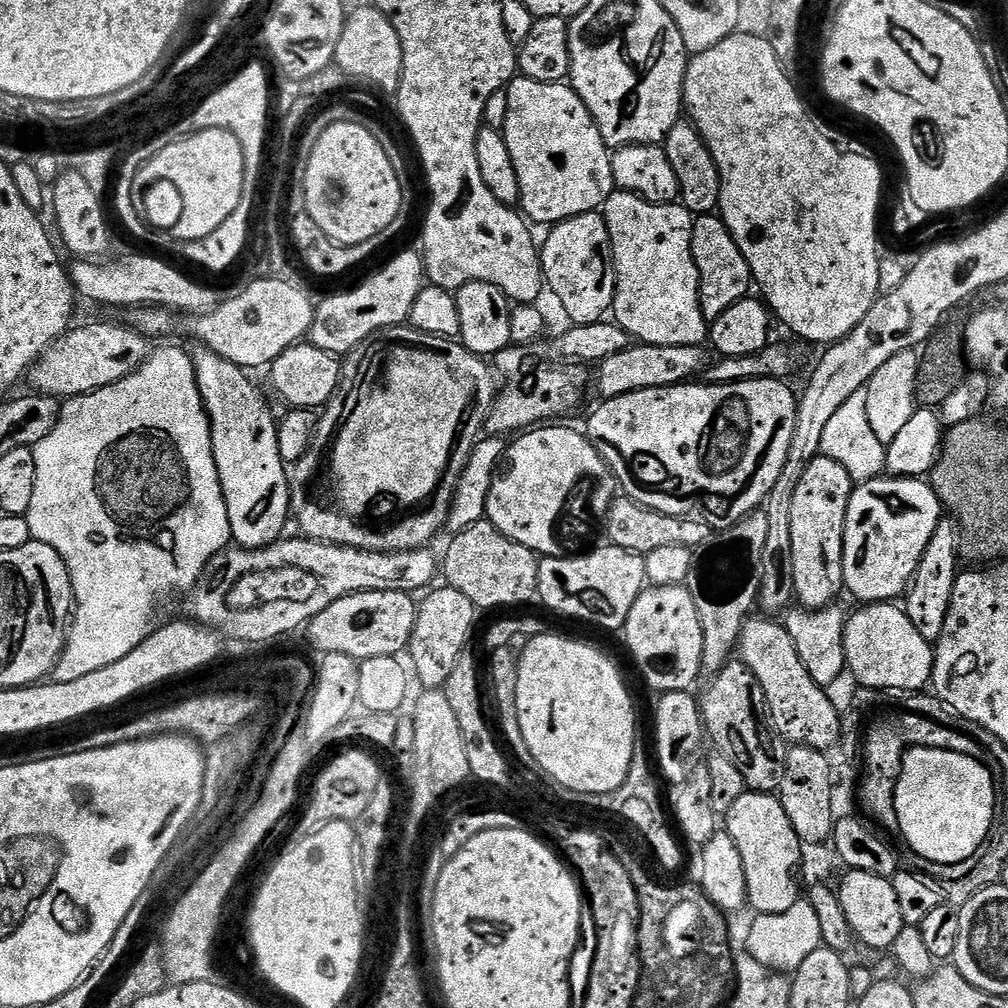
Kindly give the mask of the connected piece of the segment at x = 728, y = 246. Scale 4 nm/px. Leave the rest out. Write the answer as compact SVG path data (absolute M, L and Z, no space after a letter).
M700 214L692 221L692 253L694 262L698 266L700 279L700 305L704 319L711 322L734 306L734 302L745 299L748 291L753 291L754 281L752 271L742 258L742 250L738 250L738 242L724 225L724 221L716 214Z

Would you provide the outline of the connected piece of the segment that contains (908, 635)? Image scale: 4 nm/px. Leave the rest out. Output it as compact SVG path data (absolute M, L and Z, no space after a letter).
M899 603L864 604L844 625L844 662L862 687L899 694L919 693L932 679L933 645L918 634L914 622Z

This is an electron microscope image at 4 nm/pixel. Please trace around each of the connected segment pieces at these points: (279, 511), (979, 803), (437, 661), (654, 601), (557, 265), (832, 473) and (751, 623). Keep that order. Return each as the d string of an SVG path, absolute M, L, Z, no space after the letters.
M203 346L191 349L192 365L198 382L204 409L208 412L208 423L212 425L212 453L218 466L222 494L230 518L232 540L241 548L267 548L285 535L284 527L290 524L292 489L290 472L282 454L278 454L277 417L272 417L264 396L245 369L234 362L214 354L214 350Z
M912 746L905 751L904 764L897 778L896 813L902 840L917 852L920 860L963 865L964 860L971 861L985 847L998 816L998 784L993 769L991 772L982 761L975 756L946 749Z
M447 586L435 588L427 593L429 596L424 601L419 601L412 640L406 649L407 655L412 655L410 668L415 679L417 676L428 690L443 689L444 683L450 678L450 670L454 670L458 658L469 647L468 639L472 636L472 627L478 615L476 605L466 598L466 594L458 594L458 590Z
M645 587L634 606L630 606L622 635L645 682L657 688L657 693L695 689L696 680L701 679L702 622L698 618L698 606L694 606L694 598L690 598L687 587Z
M599 211L578 214L561 224L551 225L548 237L539 249L540 267L544 269L547 291L556 295L558 303L564 307L572 324L599 324L611 313L612 303L616 297L616 271L612 261L610 246L610 230L606 230L606 222Z
M820 454L810 462L809 469L802 476L798 488L794 492L792 517L790 518L790 538L793 539L795 599L801 600L808 610L827 608L832 600L844 588L844 527L846 526L846 510L852 497L854 485L850 474L834 462L834 458L826 458Z
M750 618L744 623L738 645L738 656L754 674L754 678L758 678L768 703L768 713L772 715L772 722L776 726L776 731L792 746L817 748L819 752L823 753L827 753L828 748L835 749L840 743L841 713L831 705L825 689L816 684L814 678L810 678L810 670L806 670L806 666L802 666L802 658L798 658L798 650L790 638L787 627L783 623L775 624L777 621L772 618L756 619Z

